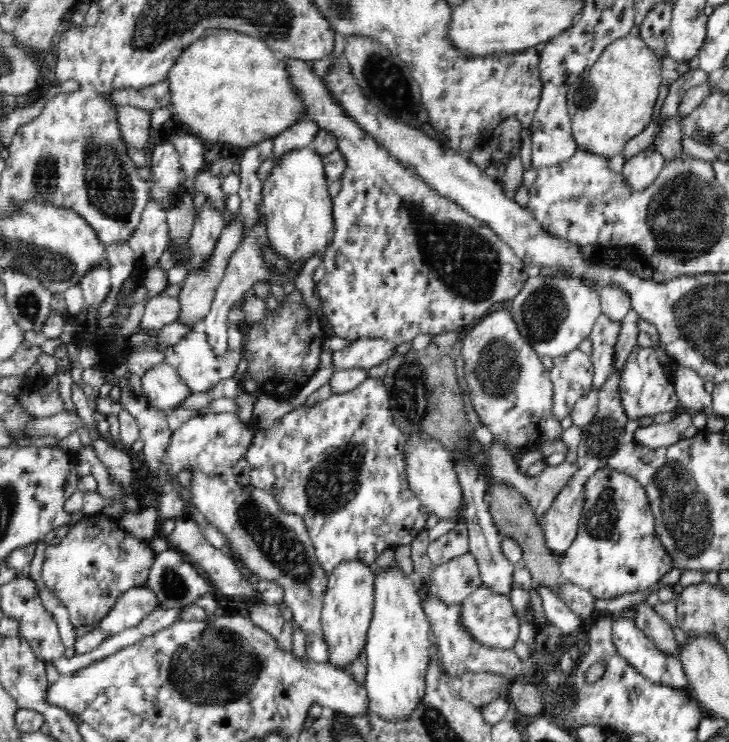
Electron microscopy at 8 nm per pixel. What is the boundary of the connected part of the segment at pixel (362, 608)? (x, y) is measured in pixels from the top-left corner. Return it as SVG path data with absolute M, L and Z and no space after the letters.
M345 559L327 576L321 623L323 639L329 652L329 663L336 668L349 671L349 666L360 656L366 644L366 634L374 610L375 575L366 562Z

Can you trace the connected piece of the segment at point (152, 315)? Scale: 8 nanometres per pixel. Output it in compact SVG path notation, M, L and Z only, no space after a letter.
M160 294L148 299L139 325L156 330L176 321L179 312L177 297Z

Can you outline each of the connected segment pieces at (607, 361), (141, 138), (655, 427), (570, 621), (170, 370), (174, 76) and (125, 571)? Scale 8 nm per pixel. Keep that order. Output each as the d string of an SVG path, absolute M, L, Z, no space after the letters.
M602 313L591 328L591 361L593 386L598 390L614 372L614 348L621 328L621 321L613 321Z
M134 106L117 107L117 116L121 126L121 134L127 144L136 150L151 149L150 143L150 119L151 114Z
M679 409L675 417L667 423L657 424L652 422L645 427L638 427L634 433L634 440L645 448L662 450L673 443L680 441L680 434L692 426L691 412Z
M544 585L534 586L538 595L542 597L547 620L558 627L564 635L576 632L582 626L582 619L562 601L558 592L552 591Z
M165 360L146 370L141 381L149 406L163 411L182 406L185 398L192 393L178 371Z
M220 30L198 39L176 58L165 82L172 94L171 109L177 120L189 126L197 138L207 144L223 142L248 148L262 140L275 139L282 130L290 128L298 116L307 116L301 96L290 83L290 73L286 71L283 58L262 40L243 33Z
M103 512L84 516L70 527L68 534L56 546L47 545L42 566L42 578L46 587L52 588L62 604L68 608L74 628L86 624L99 624L109 617L112 606L133 587L143 587L149 576L150 566L155 553L150 544L138 539L120 526L118 520L108 517Z

